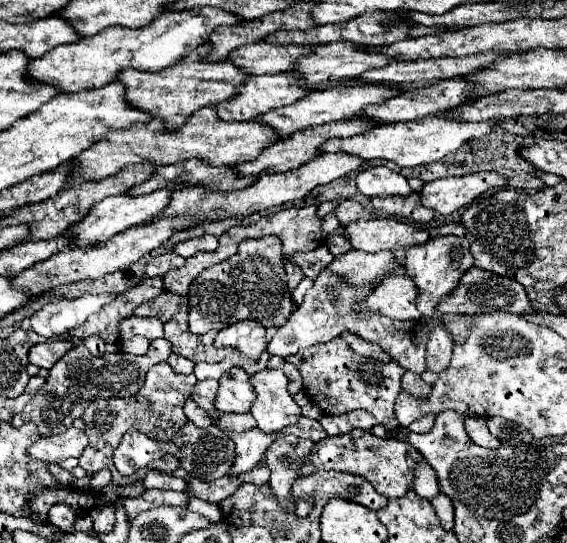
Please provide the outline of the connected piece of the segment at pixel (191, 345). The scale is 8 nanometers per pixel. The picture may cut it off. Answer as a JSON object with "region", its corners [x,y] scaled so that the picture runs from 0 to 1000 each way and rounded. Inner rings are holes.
{"region":[[[321,556],[321,567],[307,589],[289,597],[289,622],[303,634],[303,648],[325,656],[339,667],[388,667],[395,663],[413,641],[381,641],[377,622],[381,615],[349,619],[332,608],[332,560]]]}

